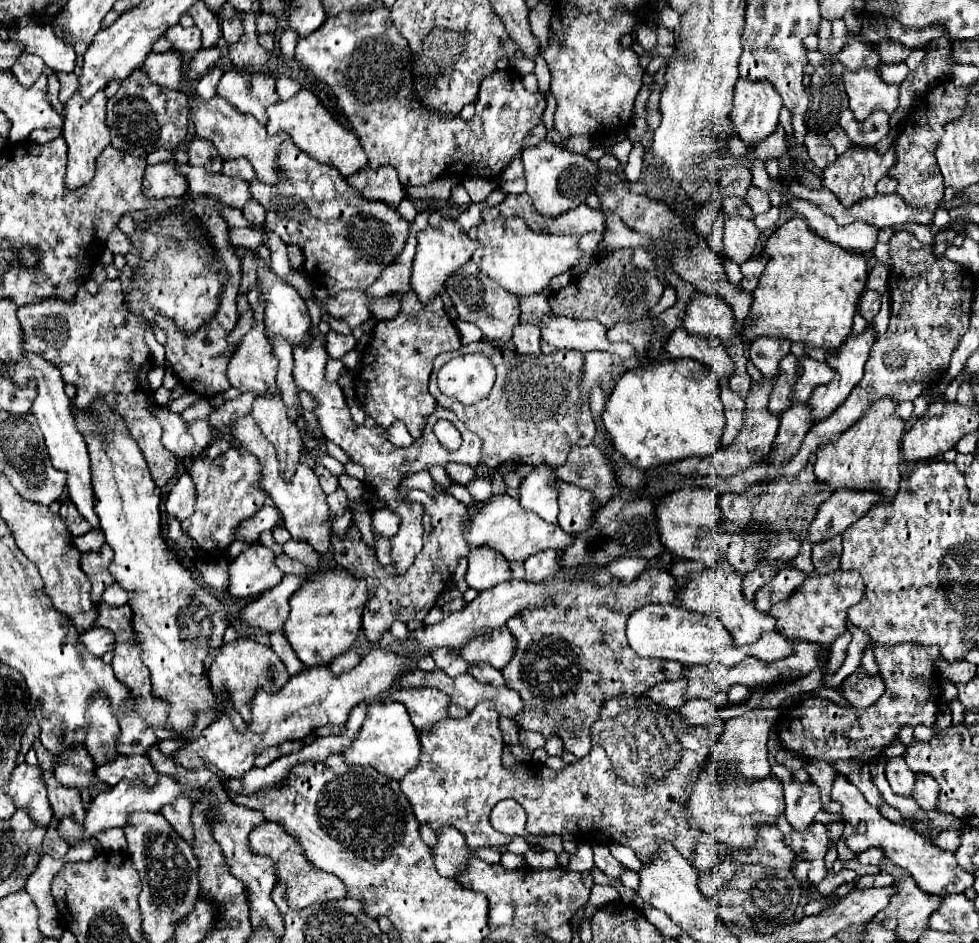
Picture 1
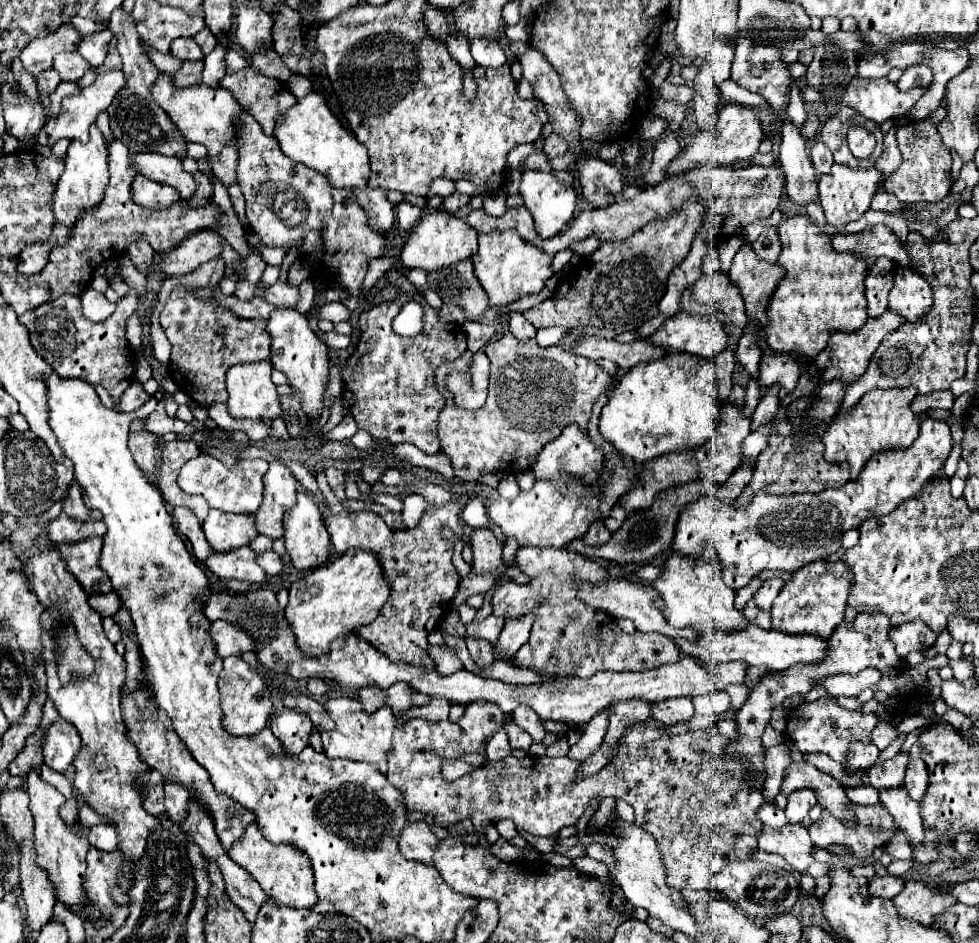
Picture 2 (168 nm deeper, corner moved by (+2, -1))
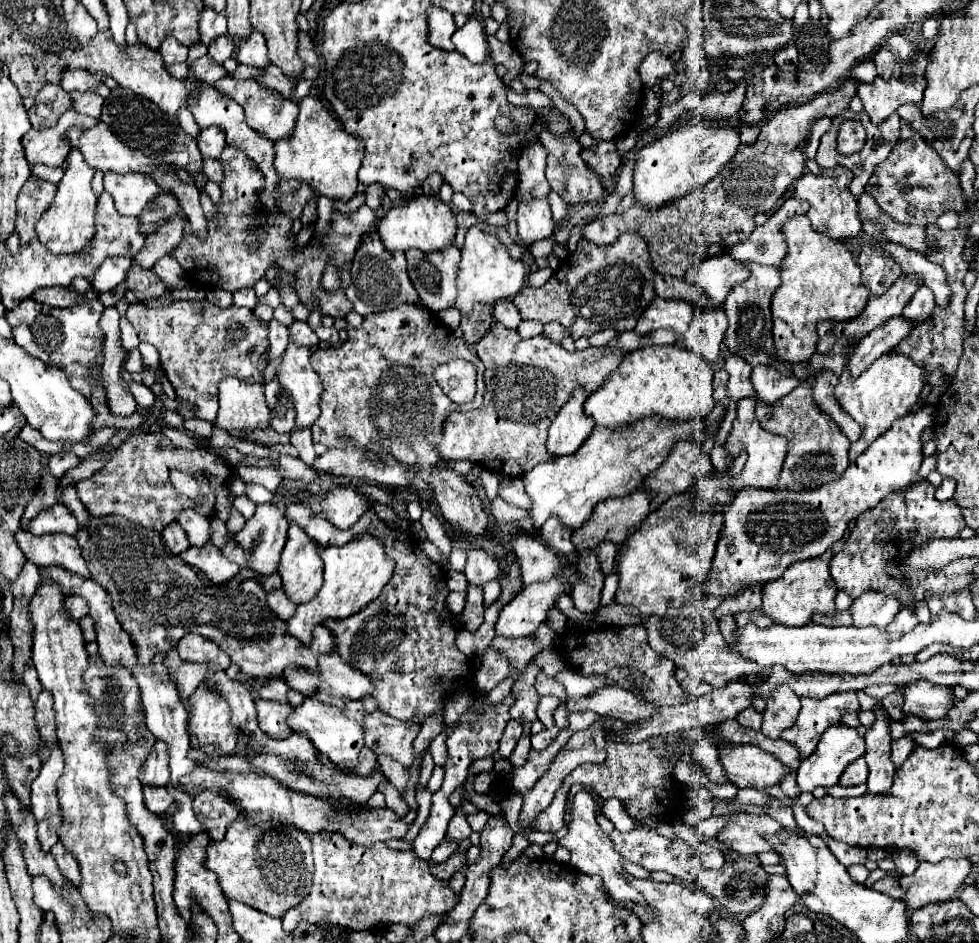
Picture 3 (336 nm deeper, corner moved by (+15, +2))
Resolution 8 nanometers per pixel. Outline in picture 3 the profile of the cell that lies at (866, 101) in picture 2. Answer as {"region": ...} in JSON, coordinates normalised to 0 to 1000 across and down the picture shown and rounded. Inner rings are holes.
{"region":[[[940,56],[936,65],[925,65],[923,69],[915,69],[909,86],[903,86],[903,84],[895,82],[893,88],[876,88],[874,99],[880,105],[883,118],[889,122],[891,130],[899,133],[923,109],[940,109],[942,107],[944,94],[946,94],[946,69],[948,69],[948,63],[946,63],[946,58]]]}

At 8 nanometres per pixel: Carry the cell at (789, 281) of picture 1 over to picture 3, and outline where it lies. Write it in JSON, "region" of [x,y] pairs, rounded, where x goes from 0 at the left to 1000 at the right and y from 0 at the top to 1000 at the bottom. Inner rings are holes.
{"region":[[[823,228],[807,232],[801,239],[801,251],[805,258],[805,270],[801,273],[801,279],[797,285],[799,302],[789,317],[789,343],[791,343],[789,353],[791,353],[793,370],[797,372],[797,381],[815,385],[815,383],[825,383],[834,374],[834,364],[836,364],[834,343],[844,338],[850,338],[850,340],[872,338],[874,334],[878,334],[878,330],[883,330],[889,309],[883,302],[878,302],[878,283],[870,275],[870,268],[864,264],[864,260],[829,243]]]}

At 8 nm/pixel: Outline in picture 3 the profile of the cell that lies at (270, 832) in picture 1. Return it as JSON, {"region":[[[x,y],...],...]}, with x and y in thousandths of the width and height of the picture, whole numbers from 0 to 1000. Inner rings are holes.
{"region":[[[241,869],[227,892],[215,892],[208,917],[223,928],[227,947],[233,953],[247,955],[284,975],[317,947],[321,930],[319,894],[315,885],[288,873],[253,875]]]}

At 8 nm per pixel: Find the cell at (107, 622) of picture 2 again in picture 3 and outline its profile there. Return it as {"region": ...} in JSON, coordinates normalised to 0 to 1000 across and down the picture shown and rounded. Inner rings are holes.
{"region":[[[88,652],[88,654],[86,654],[86,656],[82,656],[80,661],[82,661],[82,667],[84,667],[84,676],[86,676],[86,680],[88,680],[88,682],[98,680],[98,669],[96,669],[94,654],[92,654],[92,652]]]}

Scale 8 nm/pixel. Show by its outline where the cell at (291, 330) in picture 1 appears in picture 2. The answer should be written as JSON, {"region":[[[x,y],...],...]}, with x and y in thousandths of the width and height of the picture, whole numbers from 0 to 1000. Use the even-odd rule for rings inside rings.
{"region":[[[283,327],[277,331],[273,339],[273,352],[277,354],[277,384],[283,392],[291,394],[295,407],[307,418],[307,428],[312,439],[318,445],[326,445],[328,439],[328,418],[332,414],[332,405],[336,403],[336,380],[334,367],[318,352],[314,344],[314,335],[299,327]]]}

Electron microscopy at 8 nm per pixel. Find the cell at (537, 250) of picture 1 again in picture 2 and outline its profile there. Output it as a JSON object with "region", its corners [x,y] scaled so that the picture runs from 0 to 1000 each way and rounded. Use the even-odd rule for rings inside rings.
{"region":[[[528,244],[489,248],[489,265],[481,276],[491,303],[499,312],[502,324],[518,324],[530,316],[551,312],[557,305],[557,299],[565,293],[565,269],[536,257]]]}

